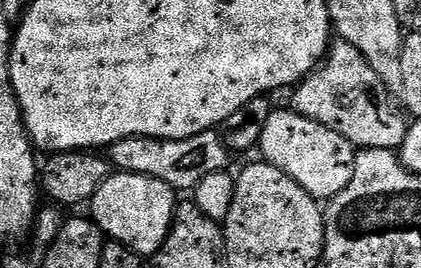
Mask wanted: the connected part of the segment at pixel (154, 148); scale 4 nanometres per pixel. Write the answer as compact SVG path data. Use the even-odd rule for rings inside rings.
M207 130L189 138L130 136L129 138L118 140L113 146L107 147L106 157L121 174L150 176L154 180L162 180L166 184L170 184L173 190L177 192L183 192L183 190L195 191L196 186L202 184L202 180L206 180L206 176L214 176L214 172L228 170L230 166L228 164L228 157L230 157L228 145L225 144L223 137L216 130Z

